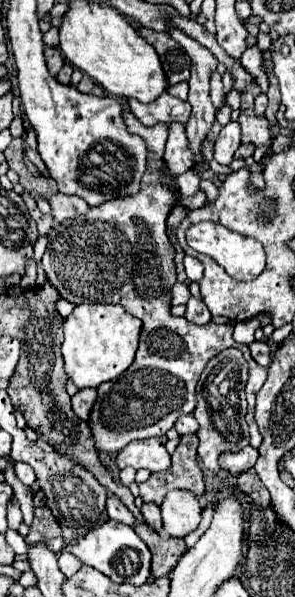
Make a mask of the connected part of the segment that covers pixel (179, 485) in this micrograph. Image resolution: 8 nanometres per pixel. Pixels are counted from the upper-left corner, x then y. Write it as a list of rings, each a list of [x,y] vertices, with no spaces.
[[[184,435],[180,437],[178,449],[172,453],[172,467],[162,473],[152,473],[148,481],[140,483],[140,497],[144,501],[152,501],[162,505],[168,491],[184,489],[194,493],[196,497],[204,495],[204,477],[198,465],[198,437]]]

